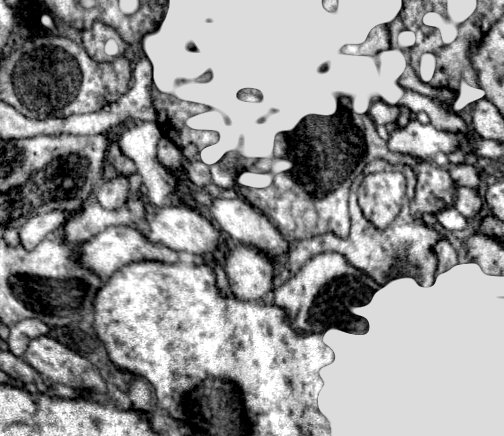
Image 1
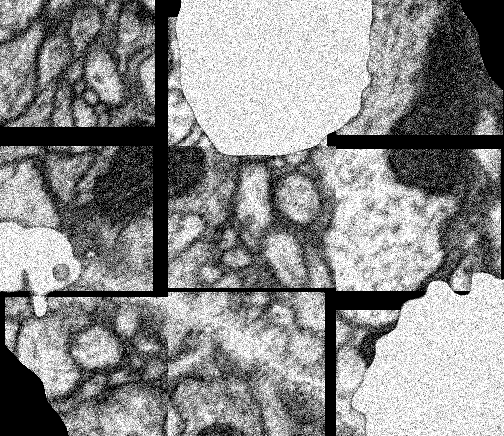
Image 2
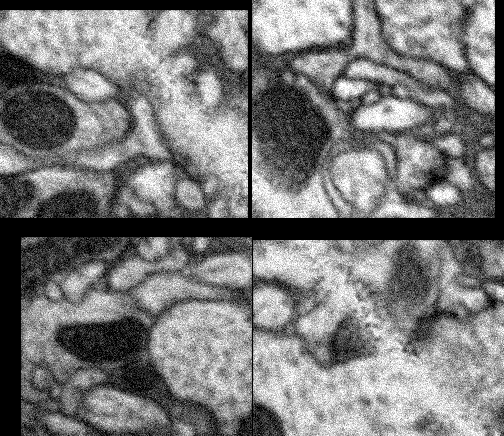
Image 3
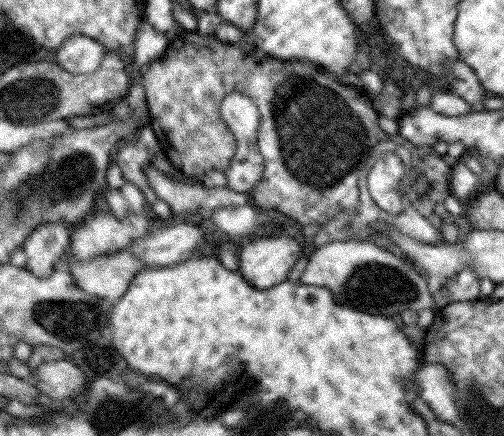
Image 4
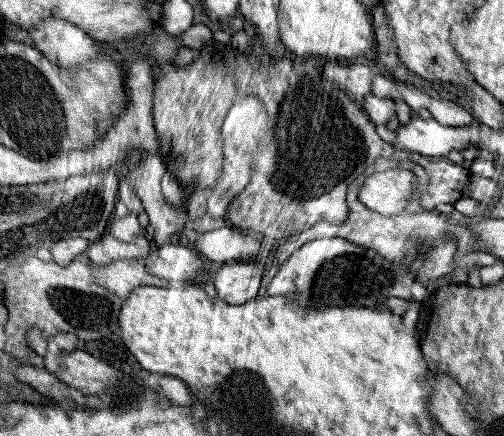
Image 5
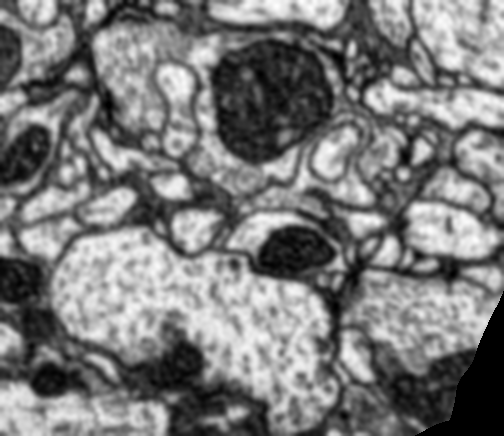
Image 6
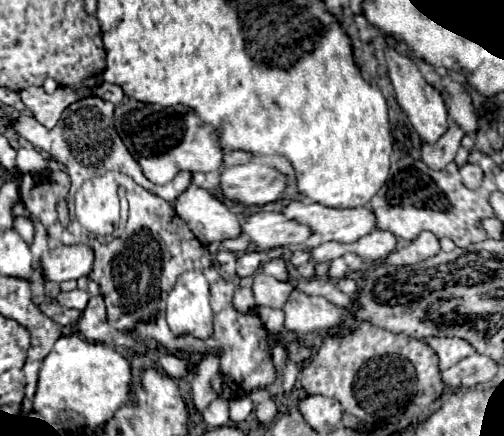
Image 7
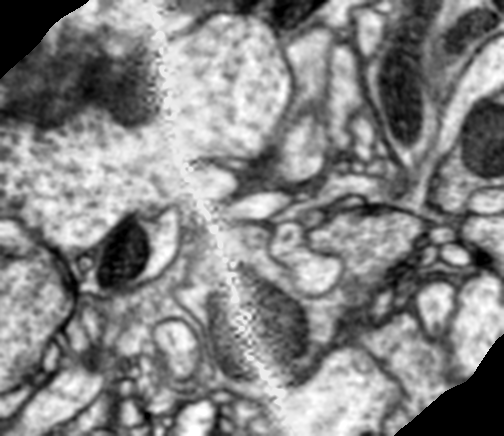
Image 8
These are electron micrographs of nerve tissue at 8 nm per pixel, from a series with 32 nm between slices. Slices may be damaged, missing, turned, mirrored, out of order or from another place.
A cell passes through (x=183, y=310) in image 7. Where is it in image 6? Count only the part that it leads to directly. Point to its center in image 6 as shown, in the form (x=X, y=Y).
(x=176, y=83)

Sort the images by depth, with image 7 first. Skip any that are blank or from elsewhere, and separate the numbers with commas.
7, 2, 3, 1, 5, 8, 6, 4

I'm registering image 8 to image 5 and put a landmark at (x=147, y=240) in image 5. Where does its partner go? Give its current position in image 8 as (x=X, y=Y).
(x=340, y=152)

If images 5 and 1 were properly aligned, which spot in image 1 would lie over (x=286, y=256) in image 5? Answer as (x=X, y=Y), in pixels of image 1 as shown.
(x=298, y=263)

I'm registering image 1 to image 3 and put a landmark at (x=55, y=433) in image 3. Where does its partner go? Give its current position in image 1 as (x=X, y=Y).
(x=9, y=372)

